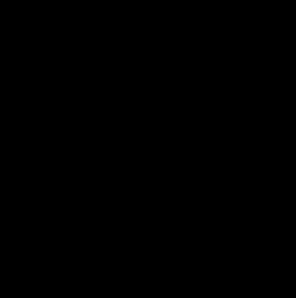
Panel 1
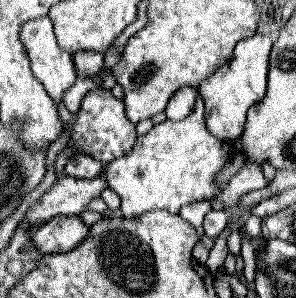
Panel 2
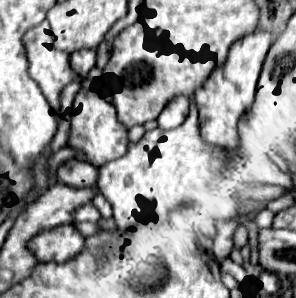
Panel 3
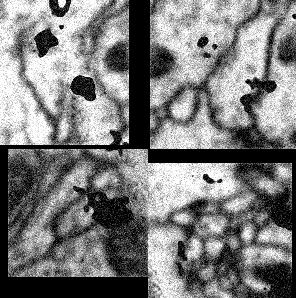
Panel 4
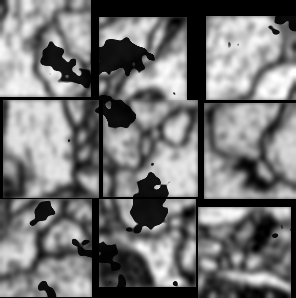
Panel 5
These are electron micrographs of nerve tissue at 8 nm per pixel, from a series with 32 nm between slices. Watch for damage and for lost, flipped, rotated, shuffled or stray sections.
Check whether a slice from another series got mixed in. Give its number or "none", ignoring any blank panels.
none

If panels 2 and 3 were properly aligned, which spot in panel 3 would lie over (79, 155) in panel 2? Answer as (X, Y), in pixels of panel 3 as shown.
(70, 159)

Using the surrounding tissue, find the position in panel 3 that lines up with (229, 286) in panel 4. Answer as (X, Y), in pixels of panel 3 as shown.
(242, 265)

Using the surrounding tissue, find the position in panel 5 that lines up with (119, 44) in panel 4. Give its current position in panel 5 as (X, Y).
(139, 92)

